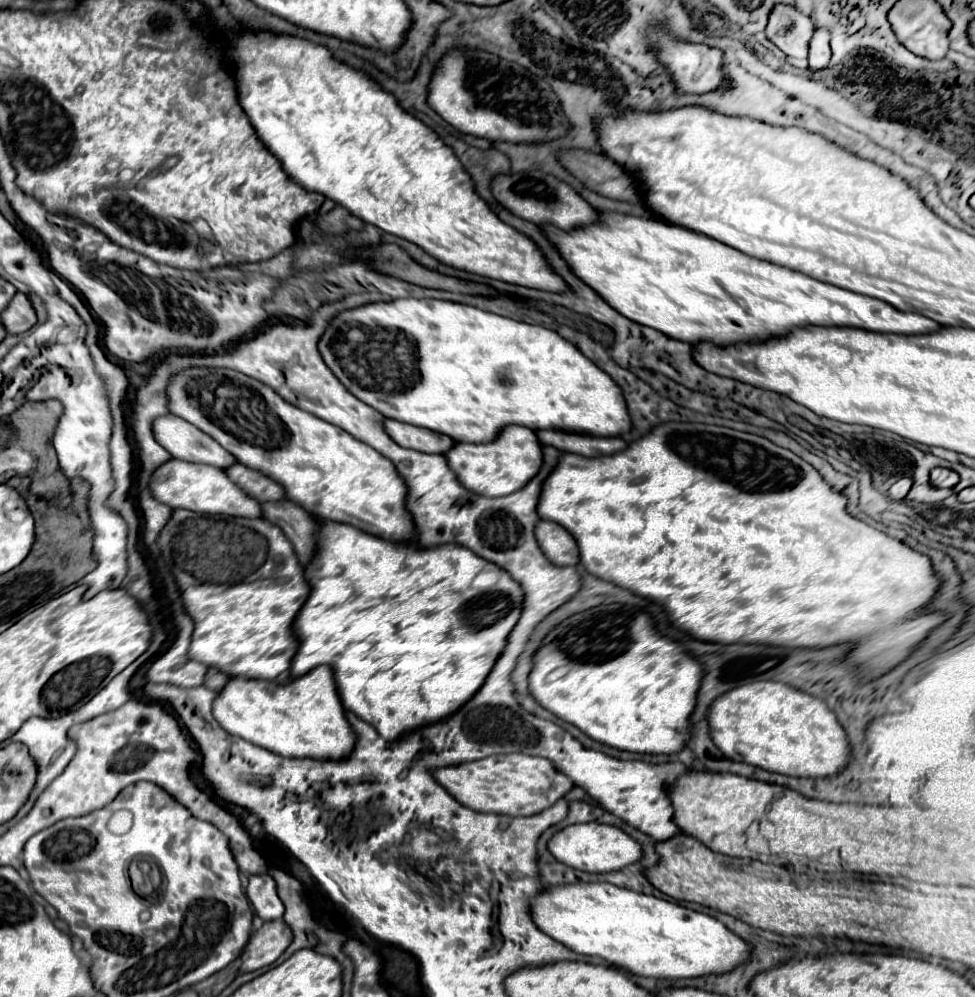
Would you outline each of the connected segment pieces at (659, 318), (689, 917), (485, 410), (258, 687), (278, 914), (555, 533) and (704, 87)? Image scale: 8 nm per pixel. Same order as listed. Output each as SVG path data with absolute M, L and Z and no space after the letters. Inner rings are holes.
M603 213L603 223L577 231L543 229L571 269L613 309L685 343L755 345L809 325L855 327L897 335L923 335L941 329L939 323L925 315L903 313L881 299L851 293L799 271L743 255L715 239L675 225Z
M577 883L547 889L531 901L531 915L539 929L567 945L575 953L601 957L607 965L619 967L633 975L655 979L695 979L705 975L731 973L751 959L751 945L729 931L721 921L705 913L675 905L665 899L649 897L611 883Z
M395 299L389 303L371 303L365 307L357 307L351 311L339 313L327 333L319 341L319 351L323 361L329 365L329 369L337 375L337 379L363 403L375 407L381 411L385 417L425 427L437 433L445 433L457 443L491 443L493 439L499 437L501 429L507 425L521 425L529 427L533 431L541 429L559 429L559 431L575 431L575 433L585 433L585 435L597 435L597 437L619 437L621 433L629 433L633 423L627 411L627 403L623 399L621 387L603 371L599 369L591 359L587 359L575 345L571 345L567 339L563 339L559 333L539 327L539 325L529 325L523 321L515 321L509 317L501 317L477 307L461 305L461 303L451 303L451 301L439 301L439 299Z
M325 665L293 679L291 685L233 677L215 699L213 711L219 725L231 735L289 759L311 757L343 761L357 743L357 735L345 717L333 671Z
M251 875L249 877L249 885L247 885L247 897L253 903L257 915L263 921L273 921L273 919L281 919L283 917L283 903L277 895L277 887L275 887L275 879L271 879L271 875Z
M541 521L535 529L535 537L537 537L541 551L553 565L577 565L579 563L577 541L559 523ZM569 551L571 551L571 563L569 563Z
M659 35L659 59L675 83L679 95L703 95L711 91L731 89L731 81L725 73L725 53L705 43L683 43L683 39L671 39L671 35Z

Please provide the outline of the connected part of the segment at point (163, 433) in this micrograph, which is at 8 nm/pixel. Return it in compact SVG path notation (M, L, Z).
M175 415L155 419L153 431L155 439L163 443L163 447L175 459L183 459L189 463L205 463L221 467L223 471L237 463L237 459L227 449L223 449L215 439L211 439L207 433L199 431L197 427Z

